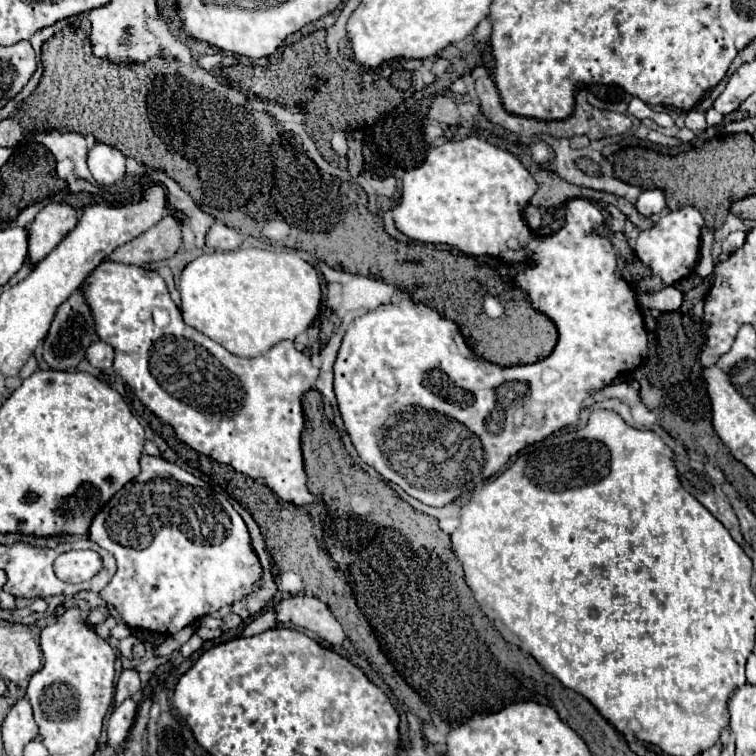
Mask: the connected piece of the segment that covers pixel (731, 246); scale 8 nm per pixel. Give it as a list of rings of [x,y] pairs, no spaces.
[[[736,230],[736,232],[728,234],[728,236],[726,236],[726,240],[722,242],[722,252],[726,252],[726,254],[732,254],[732,252],[734,252],[736,248],[740,248],[744,242],[746,242],[746,232],[740,232],[740,230]]]

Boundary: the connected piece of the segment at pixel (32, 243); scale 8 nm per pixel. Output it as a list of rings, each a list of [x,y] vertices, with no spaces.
[[[66,202],[46,204],[34,218],[28,238],[28,256],[36,264],[76,226],[78,212]]]

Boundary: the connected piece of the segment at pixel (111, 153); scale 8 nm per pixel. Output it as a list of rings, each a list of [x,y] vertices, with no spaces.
[[[96,142],[88,154],[88,168],[98,184],[118,184],[126,174],[126,160],[118,148]]]

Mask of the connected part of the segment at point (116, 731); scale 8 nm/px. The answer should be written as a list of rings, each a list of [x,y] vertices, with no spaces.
[[[132,698],[124,700],[116,710],[112,710],[110,720],[108,720],[108,744],[110,746],[120,746],[128,738],[130,728],[134,724],[136,710],[138,710],[138,704]]]

